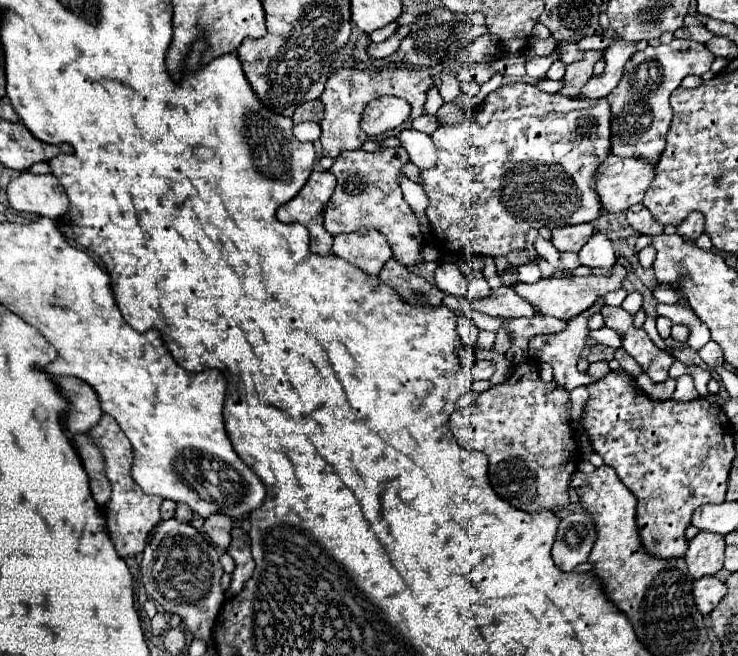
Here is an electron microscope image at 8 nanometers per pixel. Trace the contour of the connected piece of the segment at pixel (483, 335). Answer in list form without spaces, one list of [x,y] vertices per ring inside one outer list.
[[[480,331],[478,335],[478,340],[475,348],[480,348],[483,350],[490,350],[494,348],[496,333],[491,331]]]

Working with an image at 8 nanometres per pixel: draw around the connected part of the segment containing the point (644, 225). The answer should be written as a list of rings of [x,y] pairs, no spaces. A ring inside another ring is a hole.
[[[642,204],[630,206],[626,218],[628,218],[628,224],[640,234],[650,234],[650,236],[662,234],[662,226],[652,218],[650,210],[646,206],[642,206]]]

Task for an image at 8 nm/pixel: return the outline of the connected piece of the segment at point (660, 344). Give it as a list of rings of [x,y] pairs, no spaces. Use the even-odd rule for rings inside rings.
[[[647,316],[646,318],[647,319],[644,322],[643,329],[648,334],[648,336],[650,337],[652,342],[658,348],[660,348],[662,350],[665,350],[666,349],[666,345],[665,345],[665,342],[664,342],[664,339],[662,339],[659,336],[659,333],[658,333],[657,328],[656,328],[656,319],[651,317],[651,316]]]

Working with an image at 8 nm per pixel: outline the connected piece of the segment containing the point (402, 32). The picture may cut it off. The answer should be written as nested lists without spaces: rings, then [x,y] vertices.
[[[400,26],[388,40],[380,42],[380,44],[370,44],[368,46],[368,54],[372,58],[386,58],[390,54],[394,54],[394,50],[400,46],[400,42],[410,34],[410,26]]]

